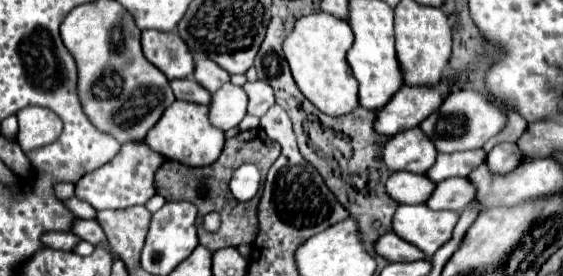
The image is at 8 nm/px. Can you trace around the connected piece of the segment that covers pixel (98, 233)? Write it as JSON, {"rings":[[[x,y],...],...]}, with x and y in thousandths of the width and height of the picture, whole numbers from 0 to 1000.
{"rings":[[[133,790],[126,841],[130,841],[133,855],[140,855],[144,870],[162,877],[165,891],[187,884],[187,891],[194,899],[194,884],[190,884],[190,870],[187,870],[187,848],[183,848],[183,826],[176,819],[172,797],[144,797],[144,790]]]}

